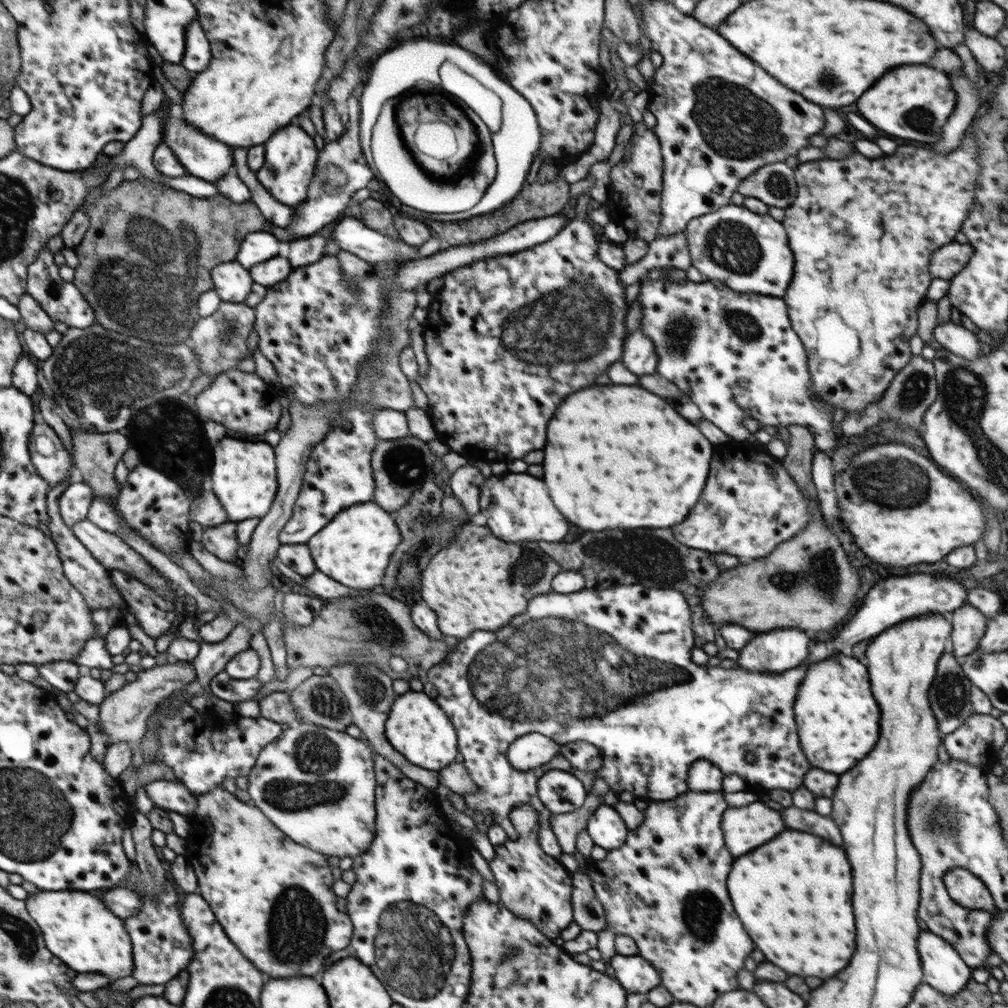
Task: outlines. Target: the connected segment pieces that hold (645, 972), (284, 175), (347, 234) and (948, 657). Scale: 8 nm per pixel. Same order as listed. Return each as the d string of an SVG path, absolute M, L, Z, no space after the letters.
M616 953L610 960L615 970L615 978L629 992L647 994L661 984L660 973L640 955L620 955Z
M296 121L278 130L266 146L266 162L264 166L257 170L258 182L270 190L270 194L280 200L282 204L288 204L296 208L308 198L308 186L310 180L316 172L316 162L318 162L319 151L314 145L314 140Z
M350 214L337 222L330 241L336 242L341 251L350 252L366 262L376 264L388 260L416 259L419 251L403 241L397 242L388 236L383 236Z
M948 646L938 660L936 676L932 679L927 697L942 737L954 732L973 714L972 688Z

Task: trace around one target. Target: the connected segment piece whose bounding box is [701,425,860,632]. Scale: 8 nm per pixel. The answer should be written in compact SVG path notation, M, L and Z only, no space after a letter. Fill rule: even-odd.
M788 425L790 436L787 455L782 460L786 471L801 486L808 499L812 520L794 538L778 544L768 556L742 561L718 576L702 594L701 605L712 624L732 622L748 630L766 632L770 628L802 628L804 632L832 630L836 624L844 624L852 608L856 608L856 590L860 578L850 566L846 552L842 550L838 537L824 524L817 488L813 482L812 464L815 453L815 437L806 426ZM736 596L746 596L744 600Z

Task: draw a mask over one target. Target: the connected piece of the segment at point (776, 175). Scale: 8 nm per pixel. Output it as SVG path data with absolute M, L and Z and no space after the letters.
M770 162L758 168L754 174L750 174L738 184L738 190L745 197L756 198L768 207L788 209L793 203L798 192L798 185L795 181L795 174L791 167L783 162Z

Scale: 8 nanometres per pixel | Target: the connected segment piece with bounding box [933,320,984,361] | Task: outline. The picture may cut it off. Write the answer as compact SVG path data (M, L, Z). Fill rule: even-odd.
M949 322L935 326L933 336L942 348L948 350L966 361L976 361L984 353L976 339L976 334L966 329L962 324Z

